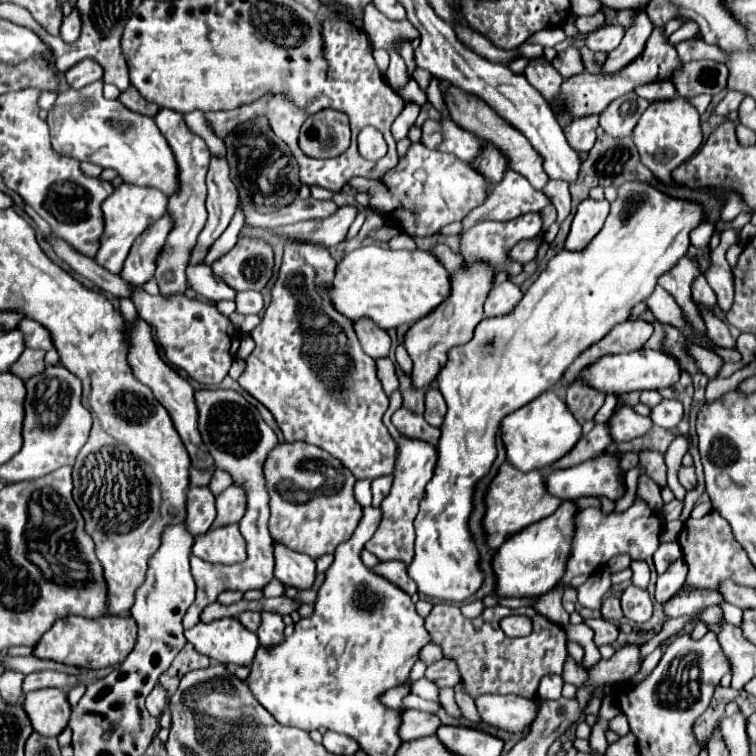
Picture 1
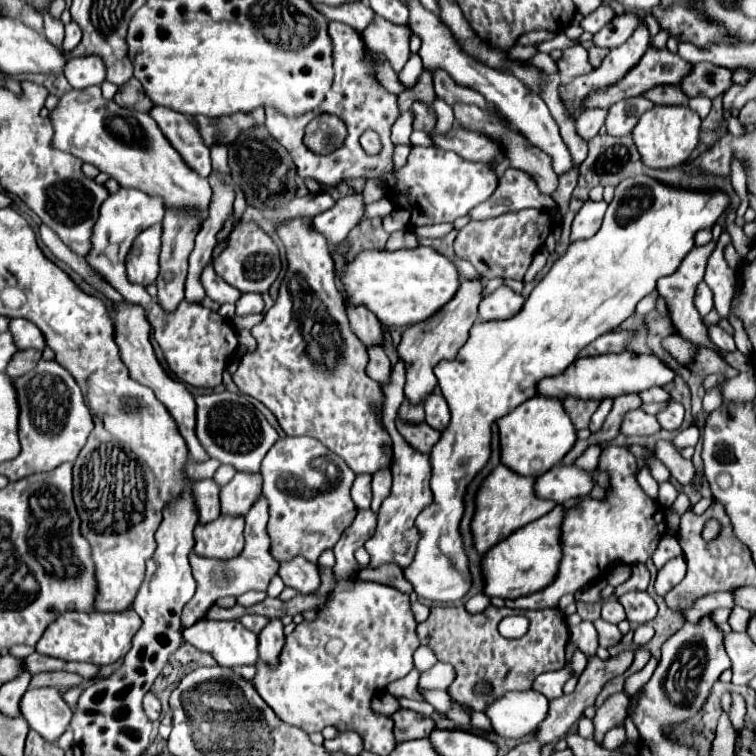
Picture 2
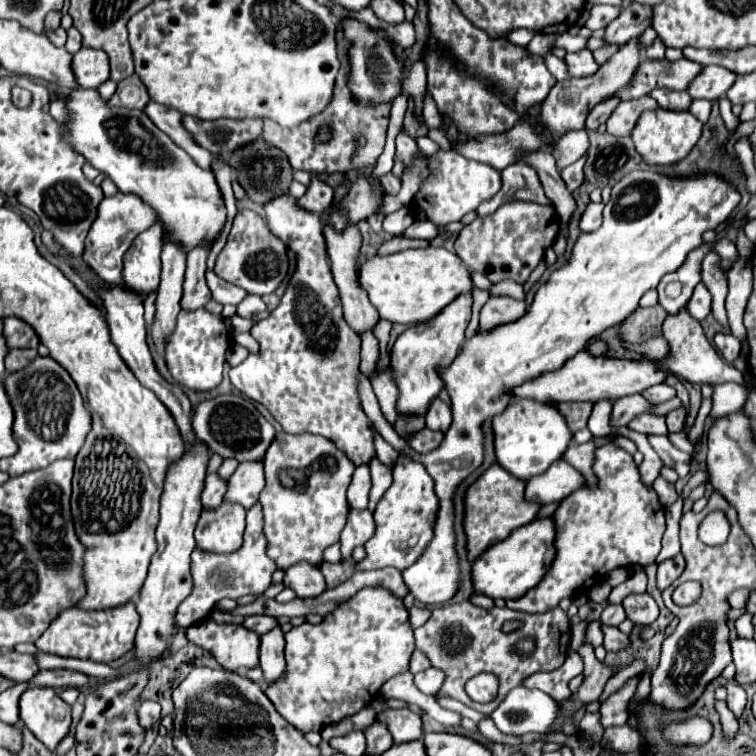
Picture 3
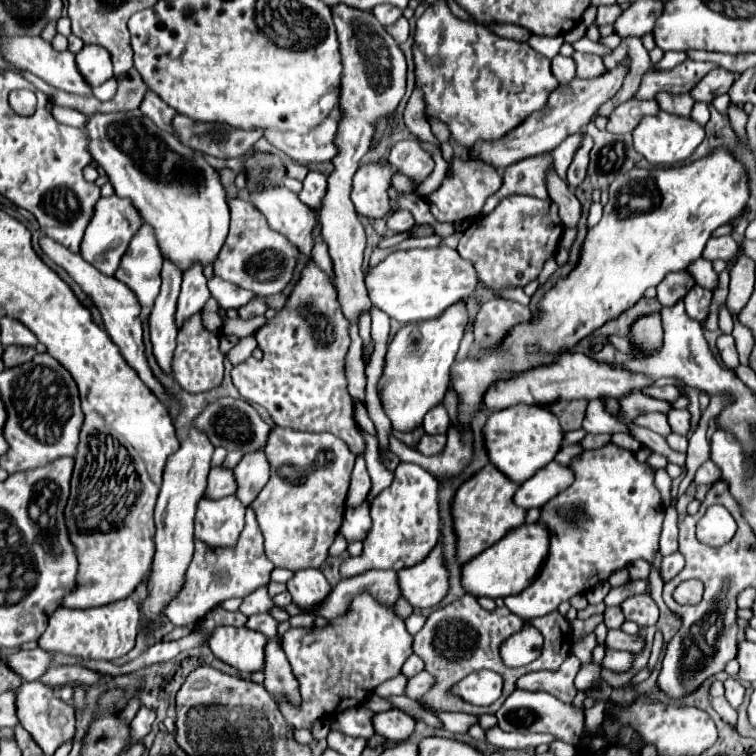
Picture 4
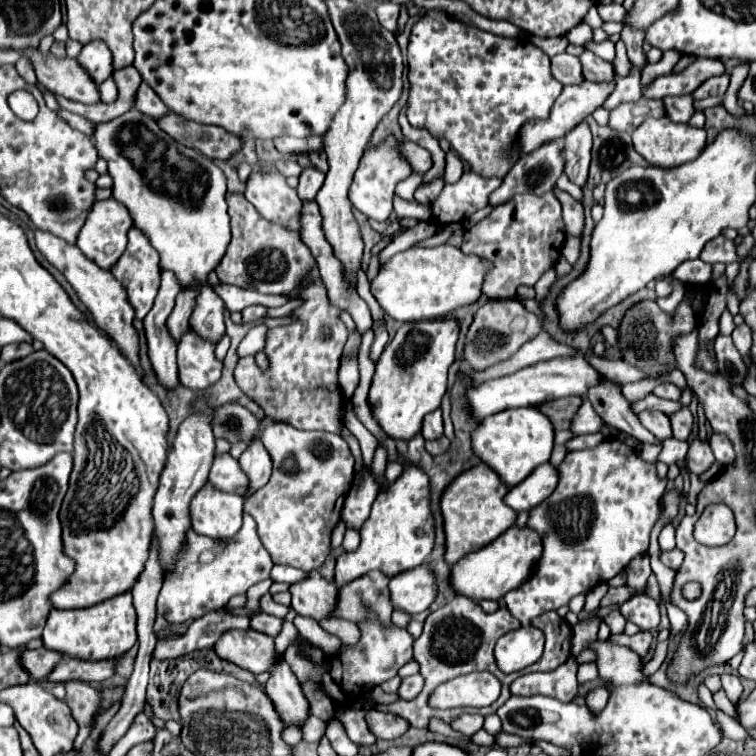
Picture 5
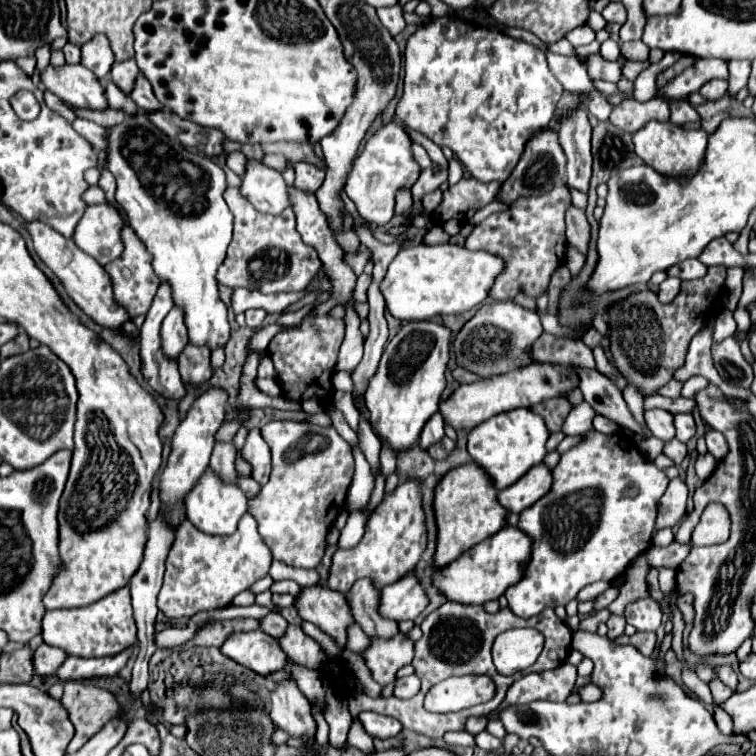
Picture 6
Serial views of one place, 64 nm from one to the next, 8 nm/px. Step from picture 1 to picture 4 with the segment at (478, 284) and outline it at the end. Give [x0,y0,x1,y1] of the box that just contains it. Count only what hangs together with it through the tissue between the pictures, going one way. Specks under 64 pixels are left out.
[376,302,466,432]

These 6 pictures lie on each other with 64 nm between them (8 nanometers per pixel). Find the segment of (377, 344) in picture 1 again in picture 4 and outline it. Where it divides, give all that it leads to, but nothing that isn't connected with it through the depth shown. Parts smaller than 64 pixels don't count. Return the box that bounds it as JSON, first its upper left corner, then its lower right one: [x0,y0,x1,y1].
[320,4,406,322]

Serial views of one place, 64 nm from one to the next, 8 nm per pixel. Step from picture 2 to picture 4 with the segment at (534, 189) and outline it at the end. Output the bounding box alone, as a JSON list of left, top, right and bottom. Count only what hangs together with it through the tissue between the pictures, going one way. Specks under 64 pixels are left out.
[482,154,554,214]

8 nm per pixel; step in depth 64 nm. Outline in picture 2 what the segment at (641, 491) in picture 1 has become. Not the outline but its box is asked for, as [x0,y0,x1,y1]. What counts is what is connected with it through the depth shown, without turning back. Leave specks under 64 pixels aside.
[637,465,658,500]

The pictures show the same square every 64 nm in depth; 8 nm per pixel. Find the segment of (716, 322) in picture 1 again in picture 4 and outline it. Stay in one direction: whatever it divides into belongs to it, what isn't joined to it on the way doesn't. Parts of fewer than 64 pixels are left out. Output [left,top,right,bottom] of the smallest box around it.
[716,334,740,372]

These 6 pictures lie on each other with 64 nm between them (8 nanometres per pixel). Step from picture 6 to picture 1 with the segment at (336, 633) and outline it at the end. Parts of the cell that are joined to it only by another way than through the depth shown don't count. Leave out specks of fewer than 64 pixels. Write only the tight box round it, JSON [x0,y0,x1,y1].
[274,544,316,590]

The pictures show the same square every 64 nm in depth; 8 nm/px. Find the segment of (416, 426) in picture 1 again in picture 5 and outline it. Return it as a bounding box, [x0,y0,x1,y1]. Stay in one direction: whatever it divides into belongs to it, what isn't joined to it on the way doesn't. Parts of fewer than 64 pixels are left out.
[426,436,450,456]

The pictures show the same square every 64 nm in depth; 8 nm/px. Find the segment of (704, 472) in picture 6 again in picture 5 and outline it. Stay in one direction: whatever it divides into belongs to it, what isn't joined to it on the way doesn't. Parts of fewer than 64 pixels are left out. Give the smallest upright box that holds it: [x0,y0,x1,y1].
[686,438,714,476]

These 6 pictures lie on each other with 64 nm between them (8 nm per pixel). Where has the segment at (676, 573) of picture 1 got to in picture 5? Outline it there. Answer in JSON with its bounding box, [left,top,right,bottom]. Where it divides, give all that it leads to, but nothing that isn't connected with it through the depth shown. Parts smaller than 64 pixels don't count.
[660,548,684,570]

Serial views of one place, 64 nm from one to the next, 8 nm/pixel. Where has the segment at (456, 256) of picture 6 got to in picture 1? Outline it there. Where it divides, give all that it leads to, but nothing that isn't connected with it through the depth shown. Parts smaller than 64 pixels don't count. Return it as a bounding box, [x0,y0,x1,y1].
[330,246,450,330]

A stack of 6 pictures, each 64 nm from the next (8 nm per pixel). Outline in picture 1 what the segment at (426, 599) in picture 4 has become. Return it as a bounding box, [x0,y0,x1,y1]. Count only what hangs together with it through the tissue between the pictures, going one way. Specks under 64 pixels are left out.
[408,180,706,602]

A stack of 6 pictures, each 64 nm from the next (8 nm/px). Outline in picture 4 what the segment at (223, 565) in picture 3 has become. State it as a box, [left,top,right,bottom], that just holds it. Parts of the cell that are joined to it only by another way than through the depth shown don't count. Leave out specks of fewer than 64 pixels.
[164,510,274,626]

